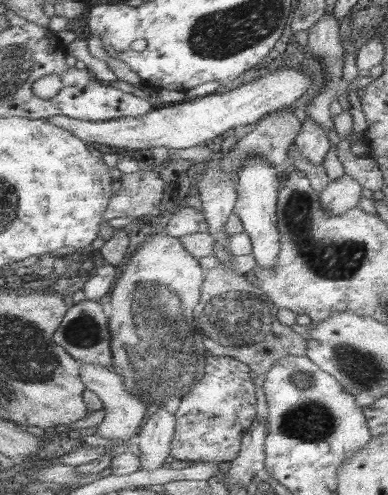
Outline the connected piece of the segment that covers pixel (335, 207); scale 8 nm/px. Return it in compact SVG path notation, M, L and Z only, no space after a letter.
M344 174L344 177L331 180L322 190L322 206L329 215L341 215L359 206L360 199L367 195L366 189L356 178Z

